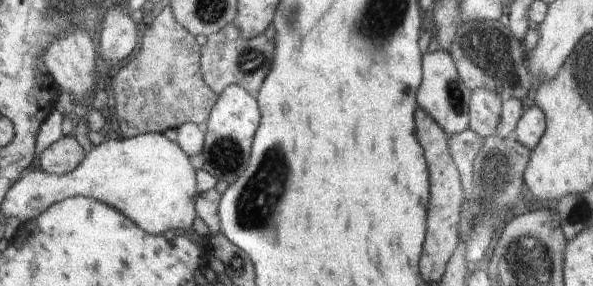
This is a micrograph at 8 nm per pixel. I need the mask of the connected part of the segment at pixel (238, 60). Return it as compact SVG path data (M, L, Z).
M230 23L217 33L207 36L207 43L201 46L199 67L201 67L203 81L217 96L220 96L223 90L231 84L237 84L255 96L263 80L271 71L273 61L274 43L269 41L264 33L251 39L245 39L241 37L237 24Z

